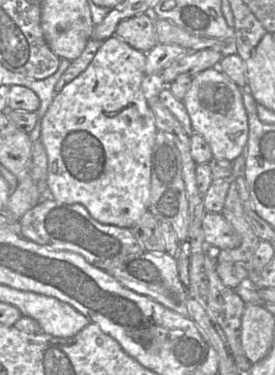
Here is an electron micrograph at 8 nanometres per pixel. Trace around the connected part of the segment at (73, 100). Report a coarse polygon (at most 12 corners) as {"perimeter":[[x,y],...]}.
{"perimeter":[[113,36],[41,121],[48,196],[132,228],[157,128]]}

